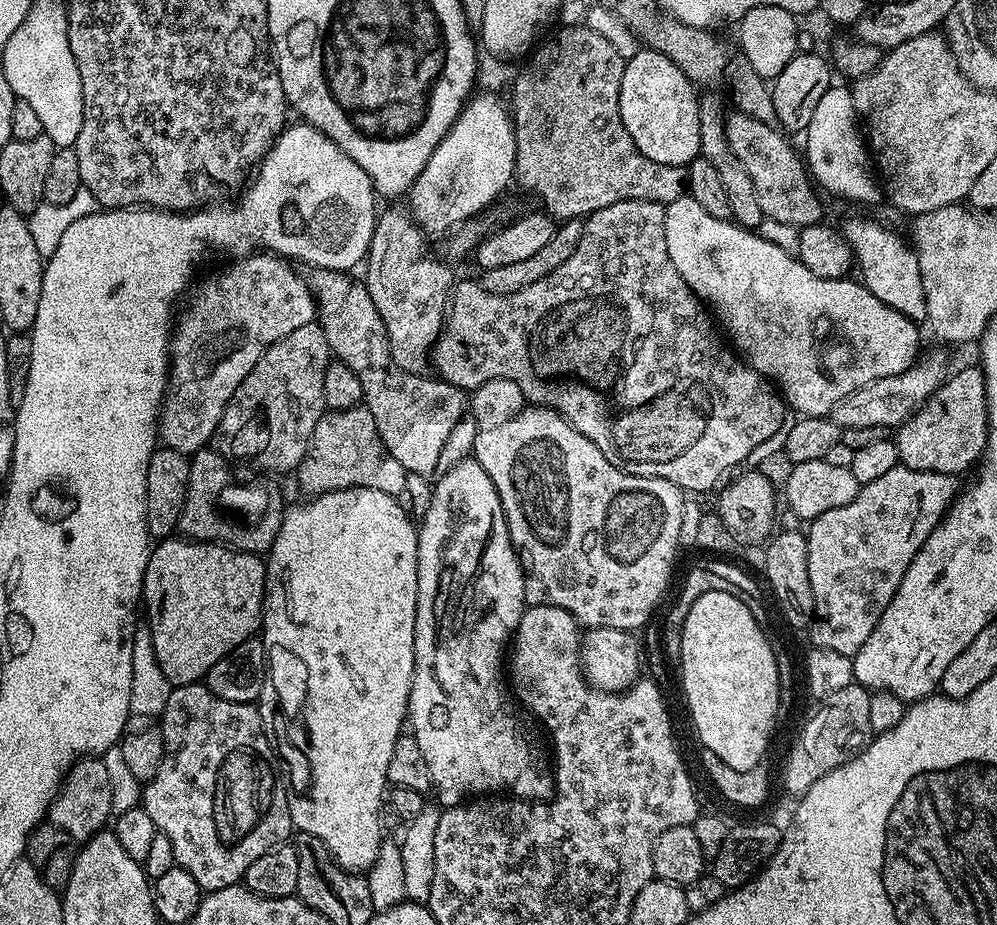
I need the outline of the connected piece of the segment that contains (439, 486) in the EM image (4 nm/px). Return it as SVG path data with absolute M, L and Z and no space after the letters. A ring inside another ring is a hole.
M474 458L458 462L449 472L442 474L440 480L433 483L430 508L419 521L416 541L418 542L418 606L416 607L417 622L414 626L414 678L408 699L407 719L410 721L410 734L418 742L423 756L426 757L426 766L430 766L432 788L438 798L436 800L441 805L451 806L467 801L477 794L511 794L513 797L529 802L547 801L554 792L554 772L550 767L549 757L548 760L544 757L544 748L540 745L535 730L524 725L524 720L520 717L521 705L510 691L505 669L504 672L500 669L503 664L504 667L506 664L505 653L503 656L500 651L503 648L505 651L509 647L516 625L526 607L524 569L521 568L520 560L512 549L498 490L494 490L494 482L490 482L490 474L486 474L486 470L482 470L482 466Z

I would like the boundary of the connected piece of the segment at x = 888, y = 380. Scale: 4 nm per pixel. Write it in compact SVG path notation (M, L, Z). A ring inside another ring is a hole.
M925 351L916 363L902 374L878 378L846 394L842 402L833 406L830 418L842 430L850 426L882 426L889 430L899 428L945 384L950 376L947 354L927 352Z

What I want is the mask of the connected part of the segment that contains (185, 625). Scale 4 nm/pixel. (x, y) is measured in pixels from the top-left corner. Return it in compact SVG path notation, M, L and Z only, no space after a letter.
M164 538L151 549L146 562L142 612L148 615L146 626L154 644L154 658L162 666L162 674L174 686L195 684L208 675L210 666L218 662L234 646L253 639L262 624L264 611L264 574L266 564L259 555L241 552L231 546L187 538Z

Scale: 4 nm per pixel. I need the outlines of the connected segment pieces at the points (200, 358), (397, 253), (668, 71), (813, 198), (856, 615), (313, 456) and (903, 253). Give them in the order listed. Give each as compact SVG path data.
M253 254L232 262L225 272L208 276L187 297L188 309L177 315L170 337L168 361L168 391L160 405L158 440L165 448L173 448L185 454L195 454L217 435L224 407L230 402L234 390L254 370L258 358L290 330L306 326L317 319L316 299L308 289L303 275L296 276L293 265L275 254Z
M407 207L392 208L389 212L381 211L376 217L374 234L370 238L366 257L368 269L362 273L370 298L374 298L374 306L378 306L378 314L382 314L382 322L386 326L386 338L394 362L402 370L417 374L423 373L424 367L426 369L429 367L432 348L444 328L450 293L454 287L451 270L438 257L428 253L428 244L424 239L426 239L424 229L412 219L412 213Z
M641 47L626 60L618 106L626 134L634 138L634 146L638 146L646 158L670 166L687 166L700 156L698 92L666 54Z
M733 111L724 121L724 129L726 142L730 150L734 150L734 158L742 162L746 174L750 174L750 182L754 182L754 194L758 194L758 203L767 219L786 222L798 230L825 219L821 193L814 185L801 155L799 158L787 140L789 137L779 127L758 122L758 118L750 118L744 112Z
M897 466L894 470L888 471L887 474L882 474L882 478L874 478L874 482L863 485L852 502L848 502L844 506L838 506L837 509L826 510L820 517L812 520L807 525L808 553L806 554L806 566L810 570L810 590L814 590L814 610L816 611L810 625L810 633L812 632L811 643L815 647L835 650L837 654L846 654L851 657L856 656L858 650L862 650L866 638L870 638L870 634L874 634L874 628L878 626L878 618L882 618L886 606L890 606L890 598L894 598L894 594L898 590L910 562L914 562L914 554L918 554L918 550L926 542L926 538L930 538L930 534L938 526L938 522L944 518L944 513L952 507L958 495L956 482L958 480L955 475Z
M366 407L351 408L341 412L325 411L308 443L308 449L301 462L300 488L305 497L315 498L323 492L333 492L343 488L369 488L382 490L396 497L406 486L408 473L402 462L386 450L382 438L378 438L378 426L374 426L374 414Z
M850 218L841 225L840 231L851 246L857 269L862 272L864 287L902 316L917 322L925 321L925 290L915 249L906 240L904 242L893 227L872 218Z

